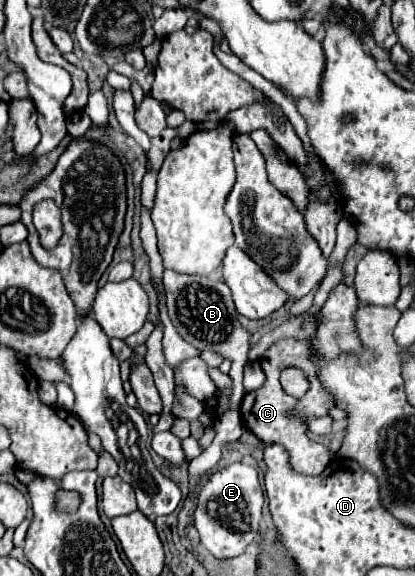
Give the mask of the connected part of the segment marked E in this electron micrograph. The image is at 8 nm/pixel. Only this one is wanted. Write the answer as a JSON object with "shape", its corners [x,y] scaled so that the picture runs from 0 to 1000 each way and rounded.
{"shape":[[[557,804],[552,811],[523,818],[504,839],[484,849],[470,884],[470,918],[484,929],[484,946],[523,970],[571,967],[590,950],[619,932],[634,852],[619,832],[619,818],[586,804]]]}

